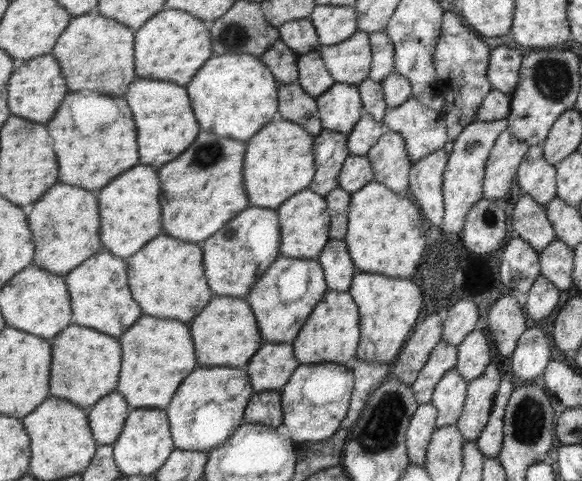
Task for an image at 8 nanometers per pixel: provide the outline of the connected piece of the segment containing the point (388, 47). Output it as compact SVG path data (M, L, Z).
M386 31L371 33L370 43L374 52L370 78L383 82L390 74L396 71L395 47Z

